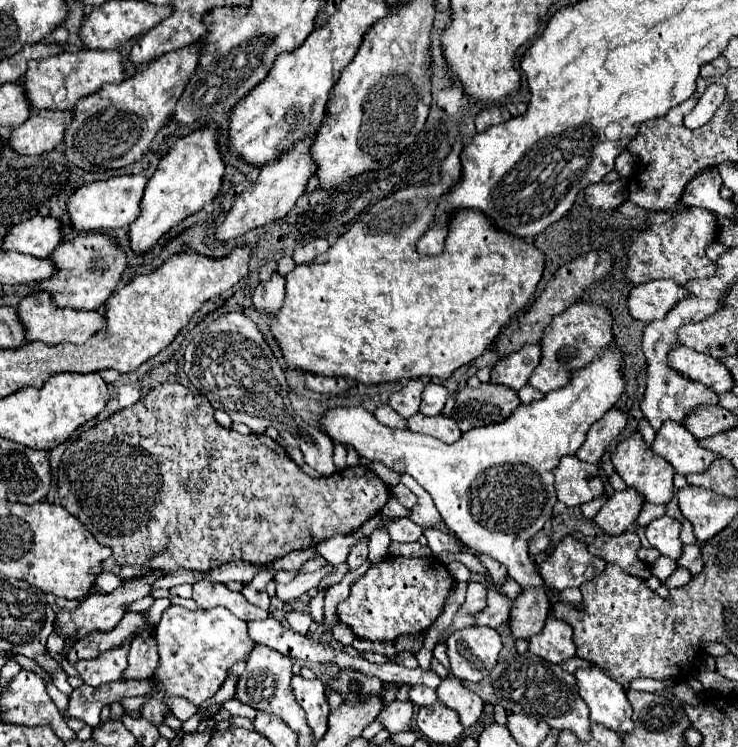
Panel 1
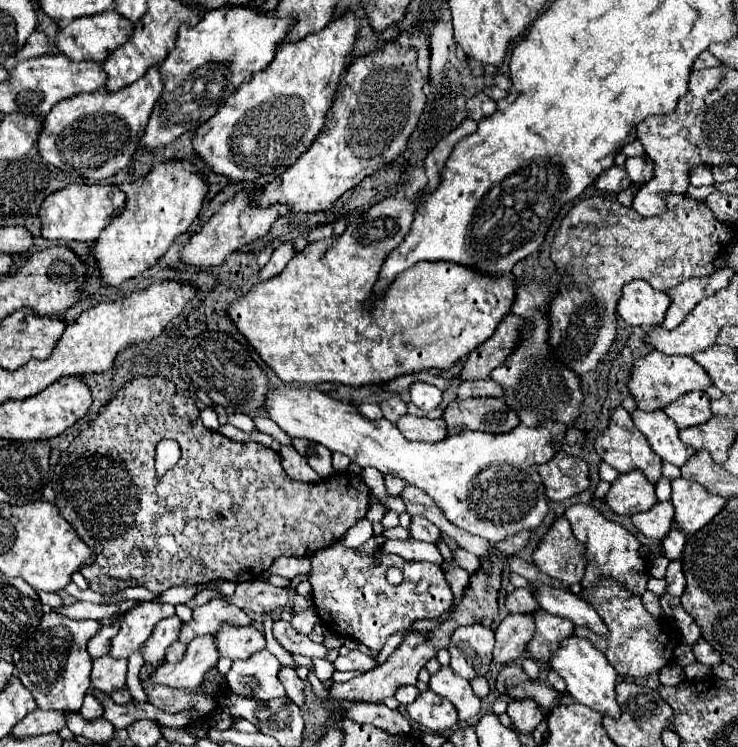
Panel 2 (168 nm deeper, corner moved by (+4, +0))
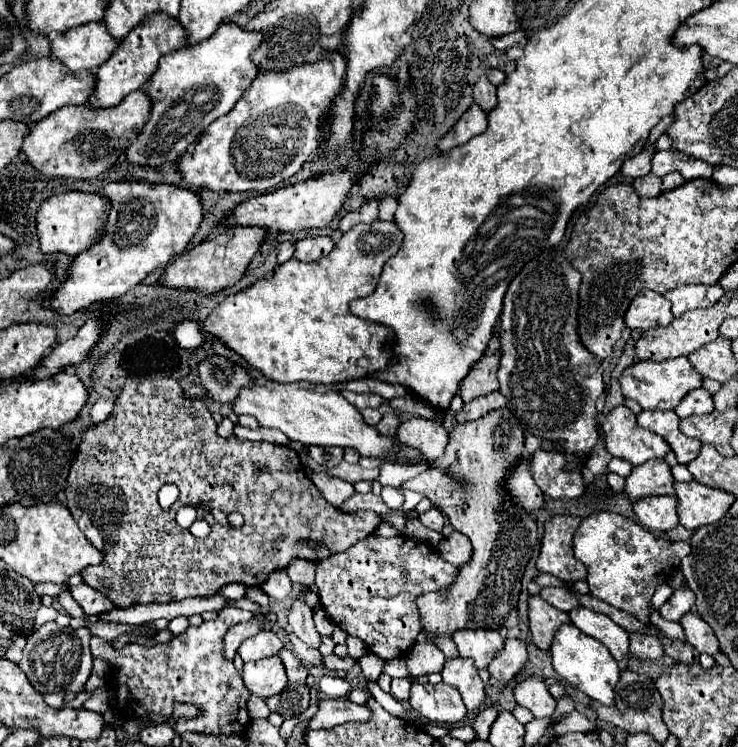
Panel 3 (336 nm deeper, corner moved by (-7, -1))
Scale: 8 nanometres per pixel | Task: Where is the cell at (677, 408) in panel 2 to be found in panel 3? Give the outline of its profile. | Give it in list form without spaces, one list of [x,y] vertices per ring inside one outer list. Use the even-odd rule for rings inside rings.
[[[699,388],[699,390],[693,390],[691,394],[687,394],[683,398],[683,402],[675,408],[679,418],[689,418],[695,414],[711,414],[713,410],[715,410],[713,396],[705,388]]]

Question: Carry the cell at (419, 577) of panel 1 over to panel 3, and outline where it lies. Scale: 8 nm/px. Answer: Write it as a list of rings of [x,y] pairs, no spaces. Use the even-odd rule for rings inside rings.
[[[367,536],[343,554],[331,554],[317,564],[317,594],[331,620],[351,636],[361,638],[381,660],[407,652],[421,632],[415,596],[449,590],[459,570],[445,562],[435,548],[409,536]]]

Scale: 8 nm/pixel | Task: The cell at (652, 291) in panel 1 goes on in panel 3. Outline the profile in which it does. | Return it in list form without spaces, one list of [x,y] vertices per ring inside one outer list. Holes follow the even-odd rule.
[[[653,290],[639,292],[625,312],[625,324],[633,330],[649,330],[655,326],[669,326],[673,320],[671,302]]]

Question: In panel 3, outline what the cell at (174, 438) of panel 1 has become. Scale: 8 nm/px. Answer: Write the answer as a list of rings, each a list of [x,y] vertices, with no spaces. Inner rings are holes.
[[[173,378],[127,384],[121,390],[109,418],[83,434],[67,476],[65,496],[77,526],[105,556],[99,566],[87,568],[87,576],[85,570],[81,572],[83,580],[121,608],[209,596],[229,582],[261,586],[271,572],[285,568],[293,558],[325,560],[329,554],[347,550],[359,538],[367,538],[381,522],[375,512],[349,514],[333,508],[307,478],[295,450],[269,442],[249,442],[237,436],[221,438],[205,402],[187,398]],[[165,482],[173,482],[181,490],[179,500],[169,510],[163,510],[157,502],[157,492]],[[181,506],[195,506],[213,518],[207,538],[195,538],[175,522]],[[233,510],[243,514],[245,526],[231,528],[227,524],[225,516]]]

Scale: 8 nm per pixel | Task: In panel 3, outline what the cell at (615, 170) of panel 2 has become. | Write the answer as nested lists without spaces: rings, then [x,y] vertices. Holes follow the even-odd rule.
[[[655,148],[643,152],[643,154],[637,154],[637,156],[631,156],[623,162],[621,166],[621,176],[627,180],[635,180],[635,178],[641,178],[645,174],[649,174],[651,170],[651,154],[655,154]]]

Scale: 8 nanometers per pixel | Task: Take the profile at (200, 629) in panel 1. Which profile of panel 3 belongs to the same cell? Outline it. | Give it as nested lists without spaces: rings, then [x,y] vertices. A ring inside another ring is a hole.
[[[261,630],[259,634],[247,638],[239,646],[237,654],[247,662],[247,660],[261,660],[261,658],[275,656],[275,654],[281,652],[281,648],[283,648],[283,642],[281,642],[281,638],[275,632]]]

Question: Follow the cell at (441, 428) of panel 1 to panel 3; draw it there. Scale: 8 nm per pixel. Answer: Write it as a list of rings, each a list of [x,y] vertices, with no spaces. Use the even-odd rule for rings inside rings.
[[[413,416],[399,426],[397,438],[407,446],[419,448],[427,460],[435,460],[443,454],[449,434],[441,422]]]

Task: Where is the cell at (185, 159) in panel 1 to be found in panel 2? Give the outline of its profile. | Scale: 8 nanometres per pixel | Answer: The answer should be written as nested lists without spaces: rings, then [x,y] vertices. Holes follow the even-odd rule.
[[[184,161],[160,163],[146,177],[118,187],[126,193],[126,205],[90,247],[90,255],[100,269],[98,277],[102,287],[120,287],[124,281],[150,269],[168,251],[174,239],[188,231],[208,193],[208,183],[200,171]]]

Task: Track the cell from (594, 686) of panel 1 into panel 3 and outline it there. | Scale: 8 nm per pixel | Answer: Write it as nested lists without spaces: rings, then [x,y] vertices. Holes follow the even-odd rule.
[[[565,624],[555,634],[555,640],[553,640],[553,646],[551,646],[551,656],[553,656],[555,672],[561,678],[565,678],[571,686],[581,690],[583,694],[587,694],[595,702],[601,702],[605,706],[615,704],[615,692],[613,690],[615,690],[615,686],[621,678],[621,668],[619,668],[619,662],[607,650],[605,644],[587,636],[577,626]]]

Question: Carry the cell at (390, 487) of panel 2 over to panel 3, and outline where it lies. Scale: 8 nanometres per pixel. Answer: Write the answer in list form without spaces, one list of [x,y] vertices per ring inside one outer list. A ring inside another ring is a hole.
[[[507,408],[491,410],[479,420],[457,424],[449,434],[449,442],[441,460],[437,458],[432,462],[431,468],[402,484],[403,489],[418,492],[429,498],[431,504],[437,506],[449,518],[451,526],[463,532],[473,544],[471,560],[459,570],[455,586],[451,586],[447,594],[419,594],[415,600],[421,614],[423,632],[427,634],[429,642],[433,642],[435,638],[453,638],[457,630],[465,628],[501,630],[517,626],[517,600],[521,592],[521,576],[537,542],[537,526],[531,514],[523,514],[523,510],[515,508],[507,500],[507,494],[503,492],[503,478],[513,468],[513,464],[521,456],[525,456],[523,442],[525,436],[517,418]]]

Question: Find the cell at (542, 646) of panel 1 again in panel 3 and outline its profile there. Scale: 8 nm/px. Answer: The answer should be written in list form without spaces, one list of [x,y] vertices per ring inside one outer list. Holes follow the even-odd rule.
[[[539,596],[529,598],[529,628],[531,628],[531,638],[539,650],[547,652],[553,644],[555,632],[567,622],[571,624],[567,612],[555,610]]]

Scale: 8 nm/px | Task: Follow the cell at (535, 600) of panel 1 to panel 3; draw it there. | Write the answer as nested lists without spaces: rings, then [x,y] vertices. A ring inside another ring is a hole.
[[[507,638],[505,648],[491,662],[489,672],[497,680],[511,680],[527,662],[527,646],[521,638]]]

